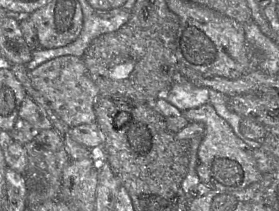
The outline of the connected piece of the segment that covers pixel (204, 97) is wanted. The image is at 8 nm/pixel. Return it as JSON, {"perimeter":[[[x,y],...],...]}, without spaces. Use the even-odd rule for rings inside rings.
{"perimeter":[[[177,79],[162,96],[182,112],[209,103],[209,89],[195,86],[186,79]]]}

